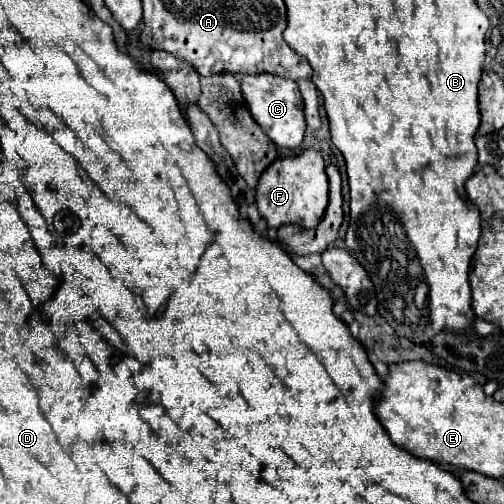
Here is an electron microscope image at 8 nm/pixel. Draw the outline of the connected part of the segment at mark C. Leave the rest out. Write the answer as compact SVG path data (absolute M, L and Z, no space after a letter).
M243 76L241 78L243 98L247 102L247 108L253 116L253 120L267 132L267 136L281 148L299 148L305 136L305 116L303 116L303 98L299 94L299 88L293 80L281 78L281 76Z

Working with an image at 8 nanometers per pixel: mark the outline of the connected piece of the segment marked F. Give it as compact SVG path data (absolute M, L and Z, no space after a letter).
M303 150L297 156L277 158L259 178L257 184L257 208L267 220L269 228L283 224L297 224L313 228L319 224L329 200L329 184L325 174L323 156L317 150Z

